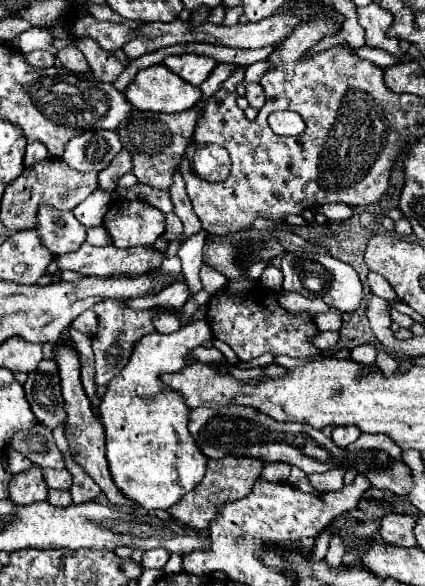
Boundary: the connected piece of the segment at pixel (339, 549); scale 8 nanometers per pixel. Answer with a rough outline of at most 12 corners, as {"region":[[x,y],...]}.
{"region":[[338,532],[330,539],[325,560],[333,568],[342,564],[345,547]]}

